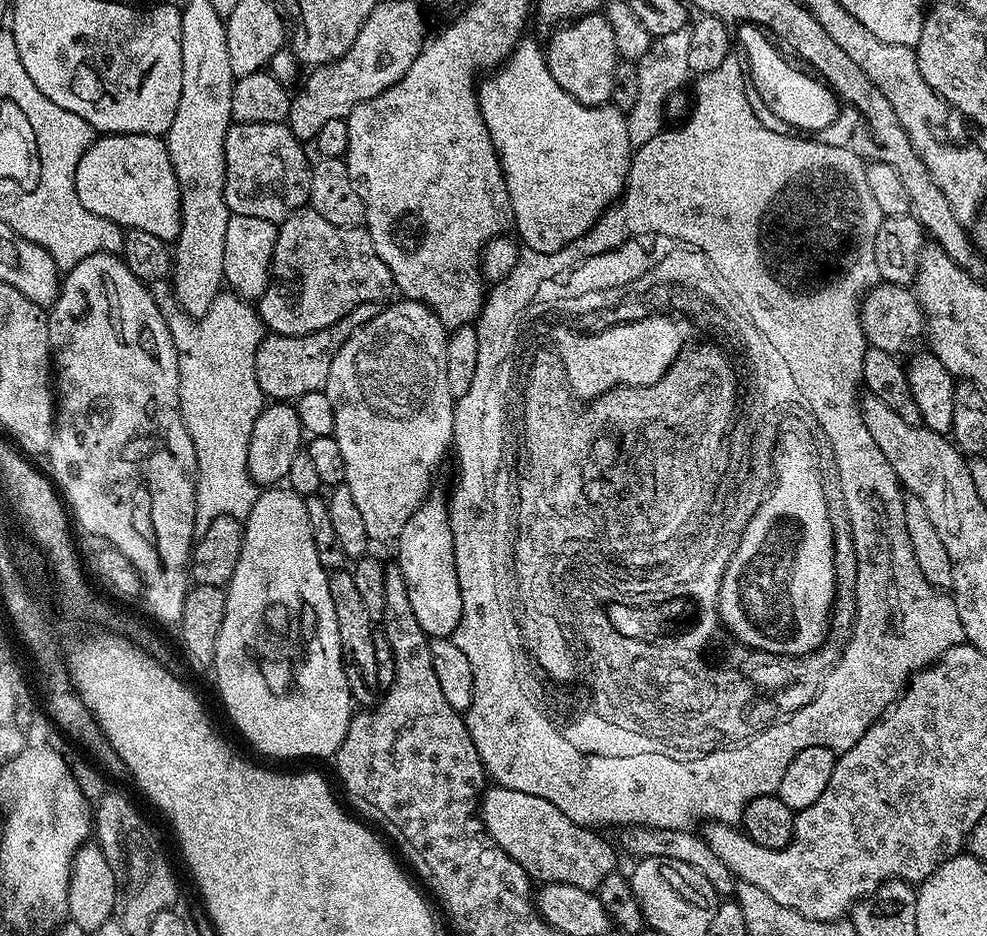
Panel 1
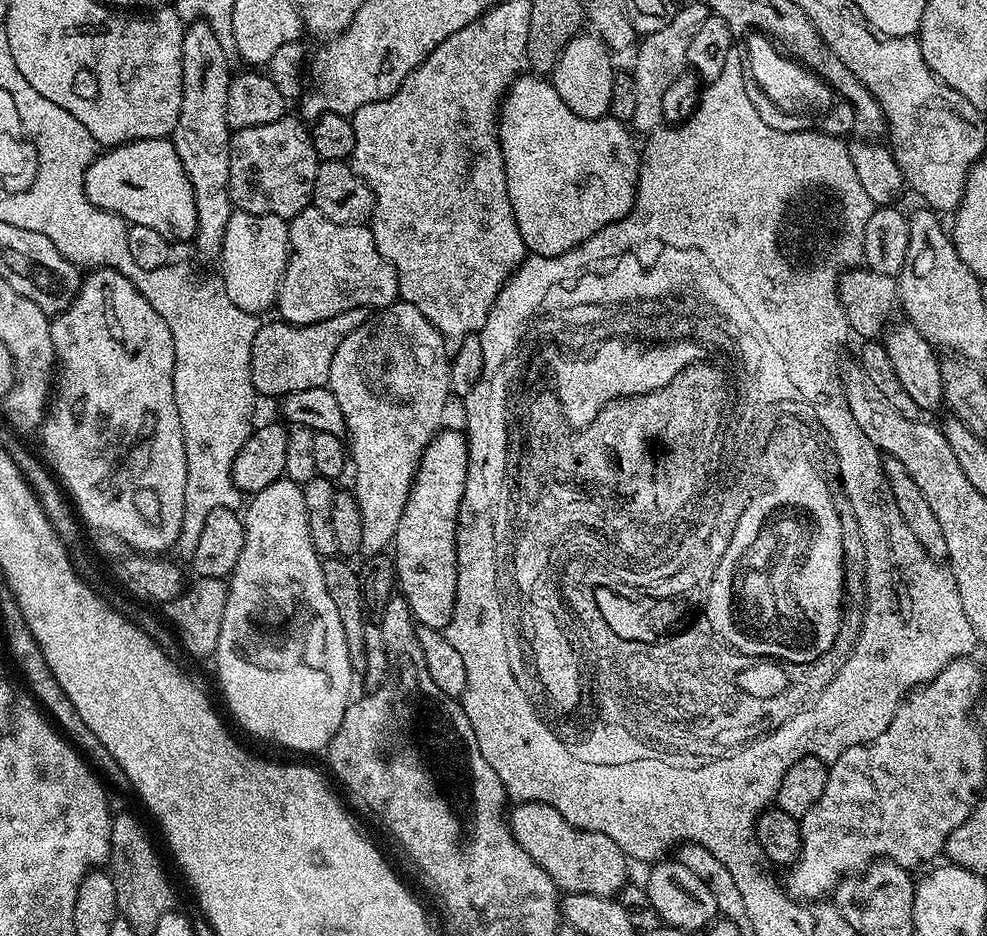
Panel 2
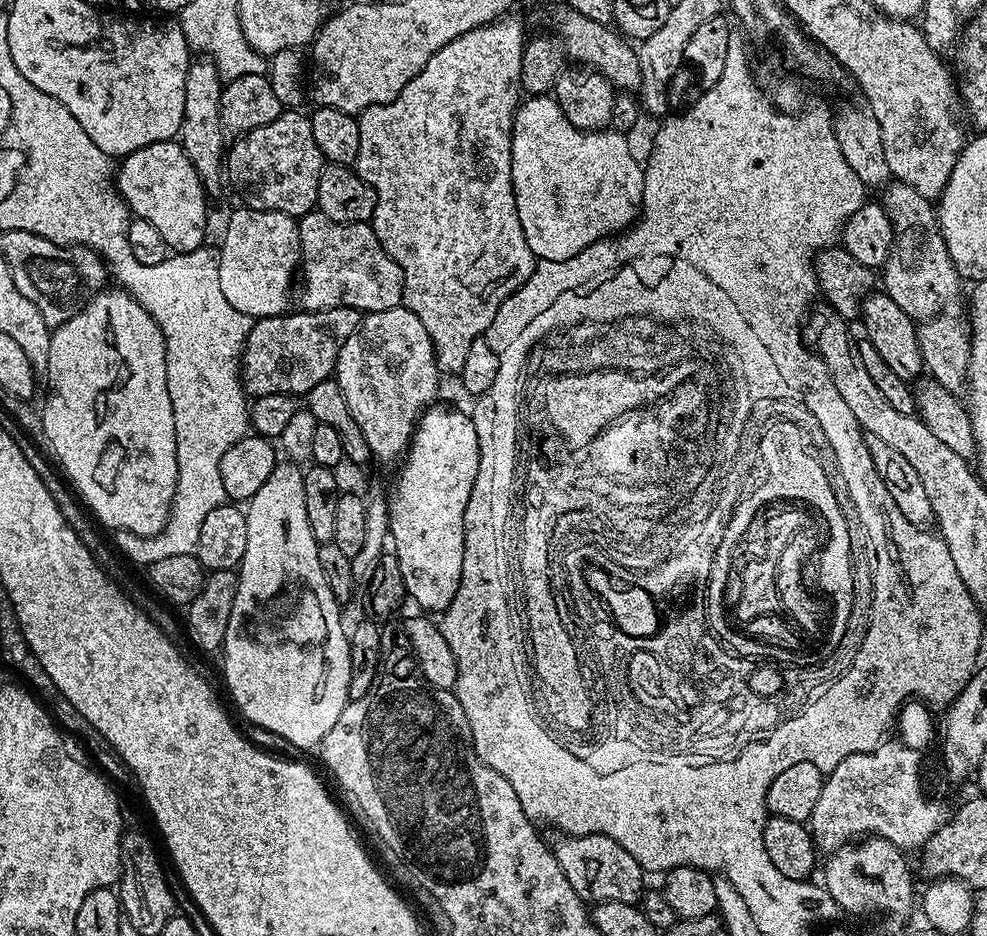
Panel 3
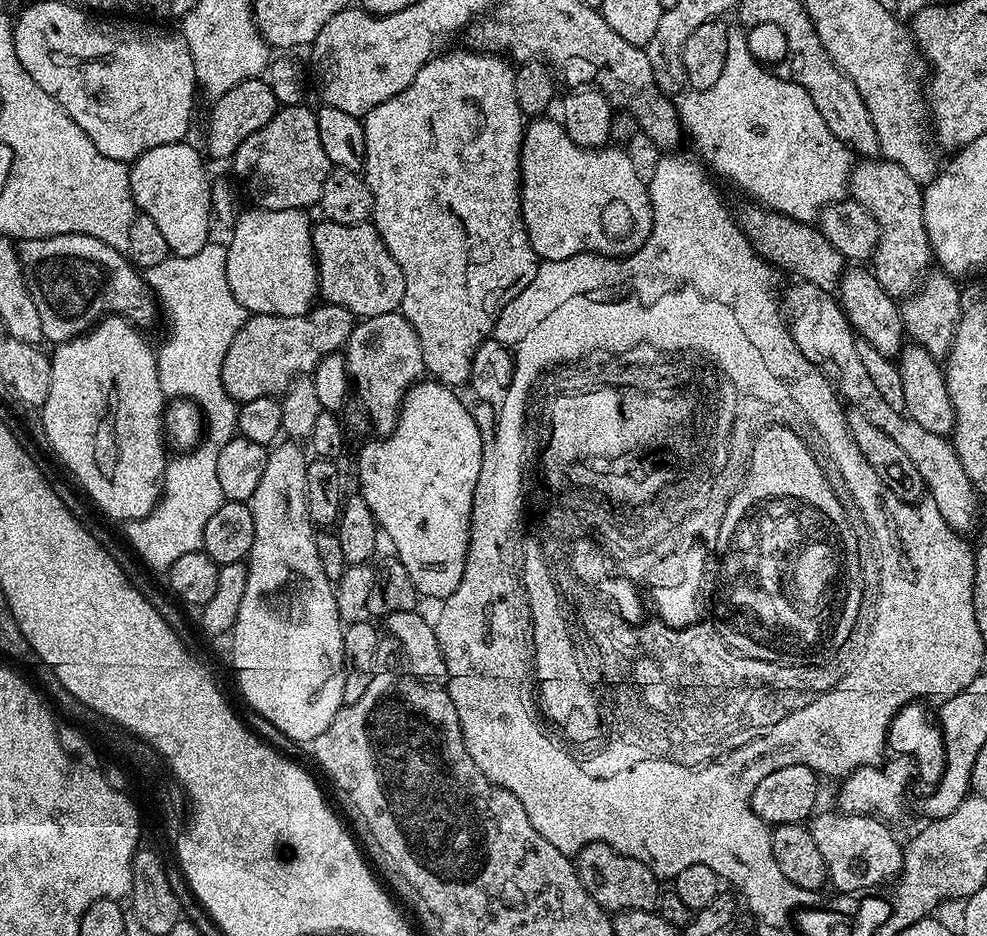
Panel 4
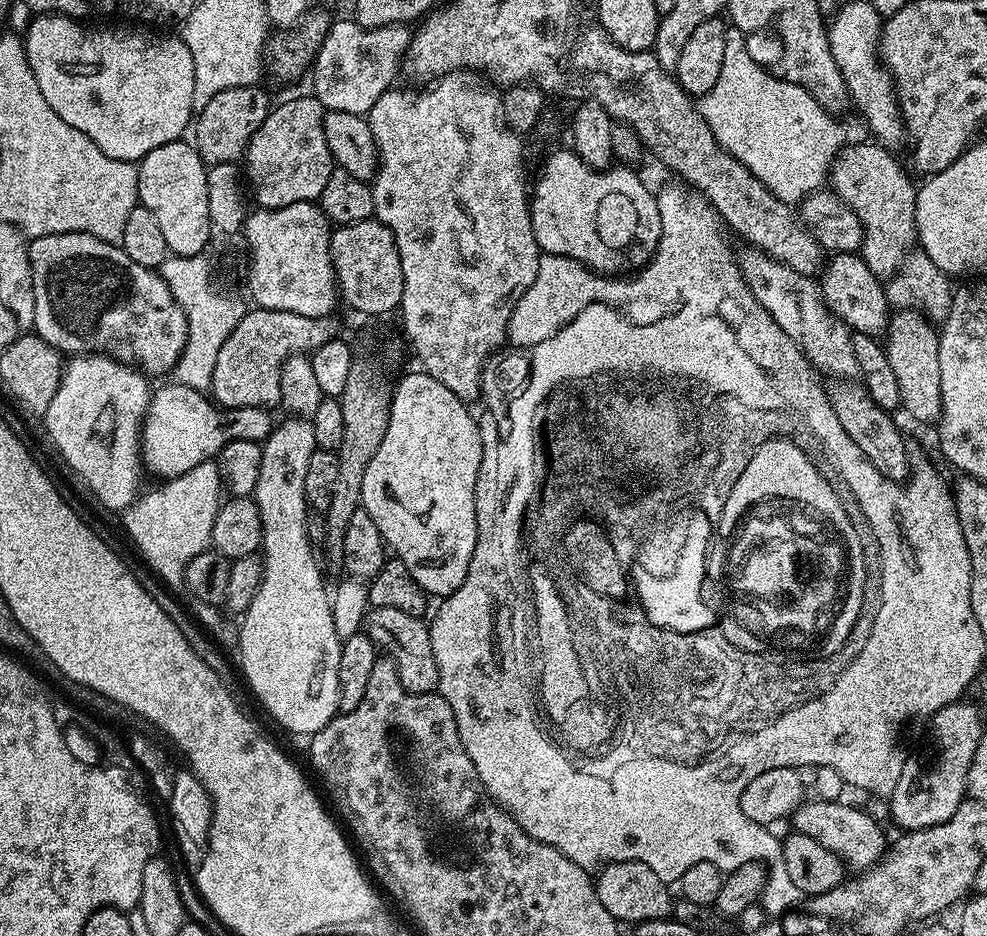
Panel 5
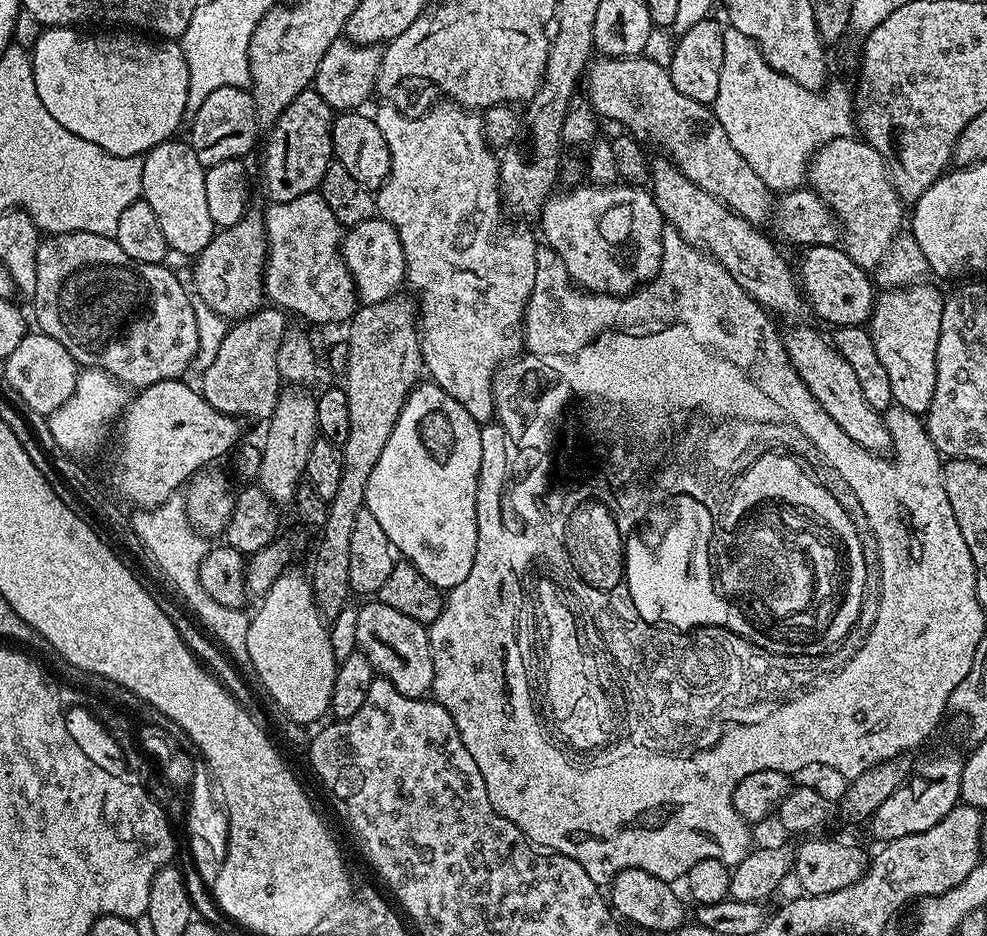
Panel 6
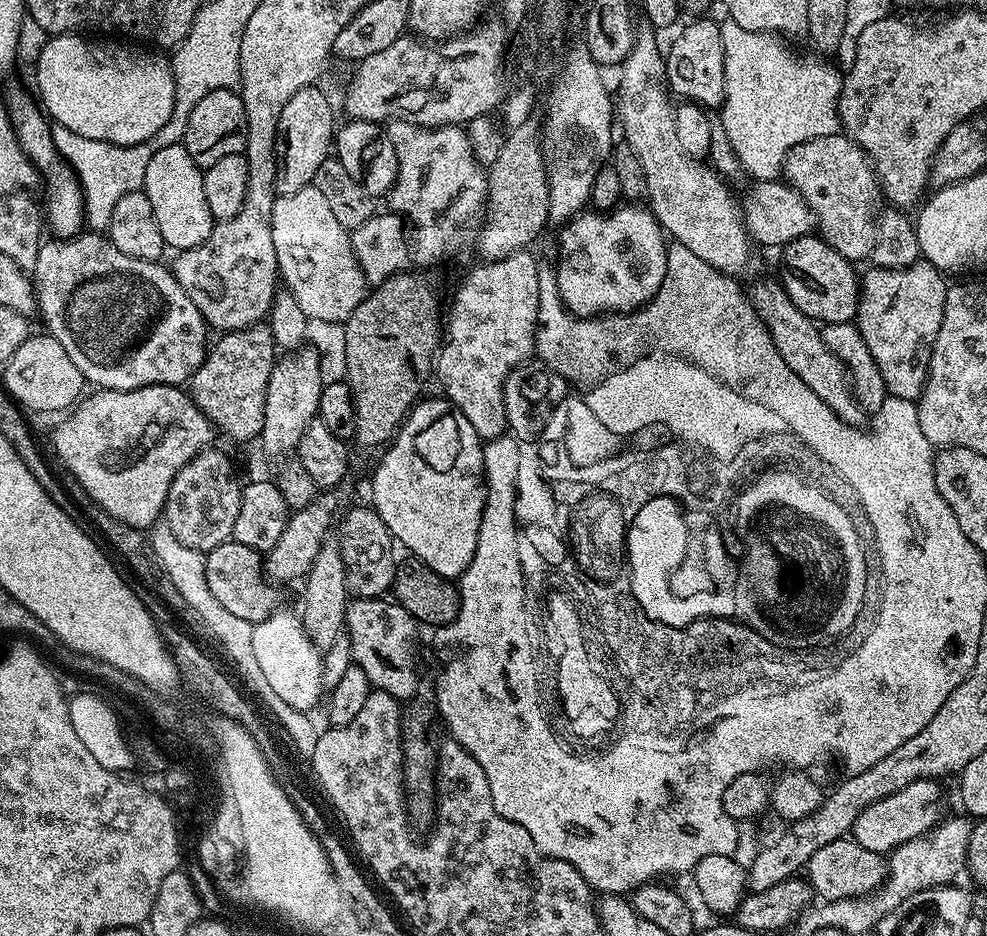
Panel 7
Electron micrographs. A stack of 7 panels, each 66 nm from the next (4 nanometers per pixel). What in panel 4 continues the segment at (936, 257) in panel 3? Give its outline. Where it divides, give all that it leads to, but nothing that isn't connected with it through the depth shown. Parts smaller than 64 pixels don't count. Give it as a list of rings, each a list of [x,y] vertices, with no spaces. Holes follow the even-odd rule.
[[[883,158],[861,159],[852,169],[848,187],[851,199],[866,206],[879,222],[879,245],[872,255],[870,271],[892,296],[911,296],[917,291],[918,281],[929,271],[928,264],[931,265],[934,258],[925,228],[923,187],[902,166]]]

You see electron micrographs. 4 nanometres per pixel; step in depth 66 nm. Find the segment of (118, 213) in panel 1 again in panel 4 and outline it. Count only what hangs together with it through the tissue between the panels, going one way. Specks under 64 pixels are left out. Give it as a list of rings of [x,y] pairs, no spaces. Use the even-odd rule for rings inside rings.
[[[189,142],[154,146],[130,164],[132,200],[143,215],[154,218],[158,230],[166,237],[173,257],[191,258],[210,242],[208,231],[214,228],[211,208],[213,181],[208,178],[205,157]]]

